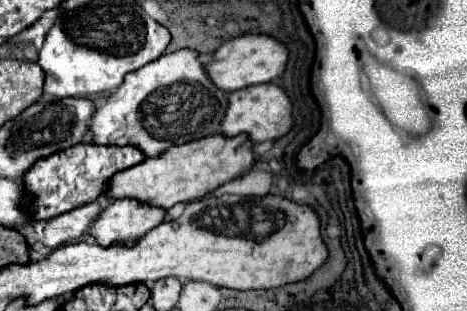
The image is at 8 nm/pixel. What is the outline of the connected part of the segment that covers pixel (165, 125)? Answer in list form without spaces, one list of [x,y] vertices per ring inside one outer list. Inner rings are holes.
[[[180,49],[160,55],[142,69],[128,73],[120,89],[94,111],[88,131],[96,145],[132,145],[146,157],[156,157],[172,145],[220,133],[220,121],[226,107],[226,93],[206,77],[198,53]]]

